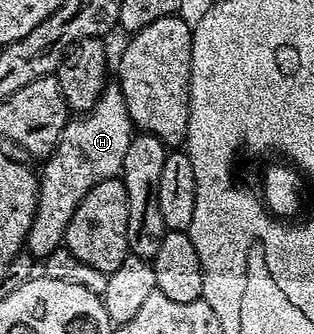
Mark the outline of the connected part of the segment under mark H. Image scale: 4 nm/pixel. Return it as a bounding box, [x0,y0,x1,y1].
[26,82,134,258]

